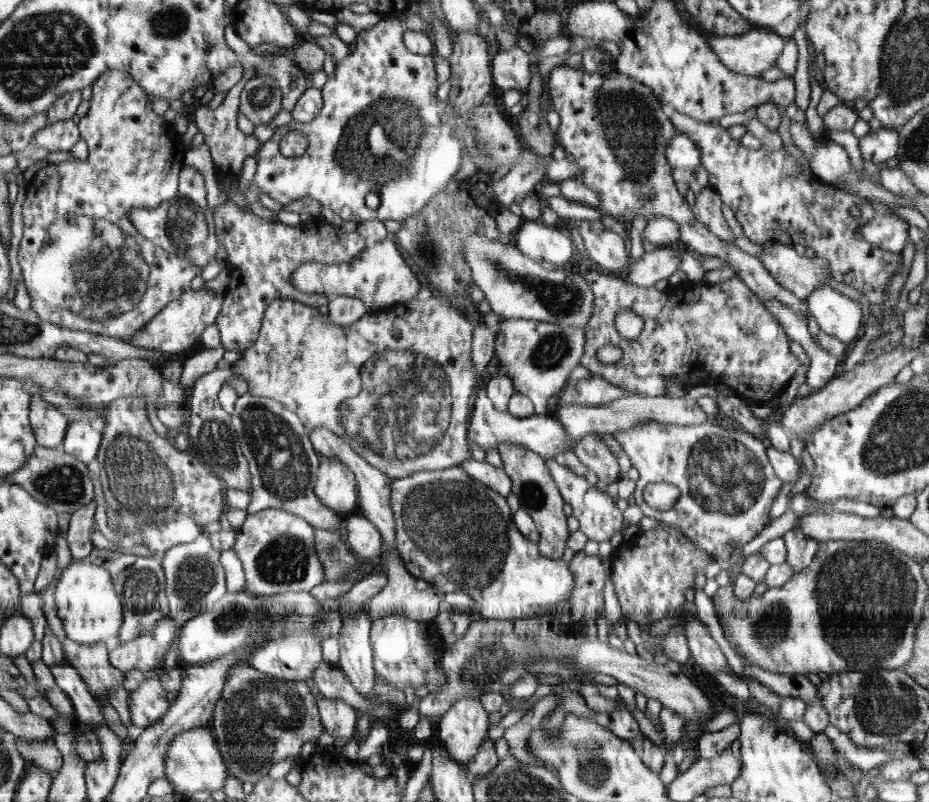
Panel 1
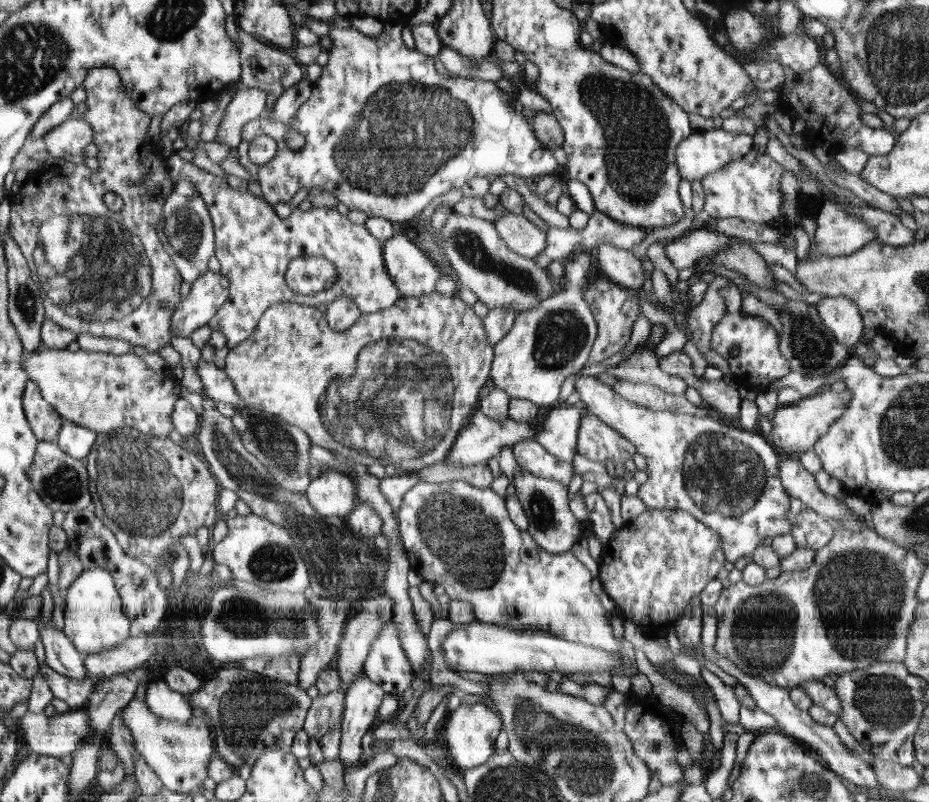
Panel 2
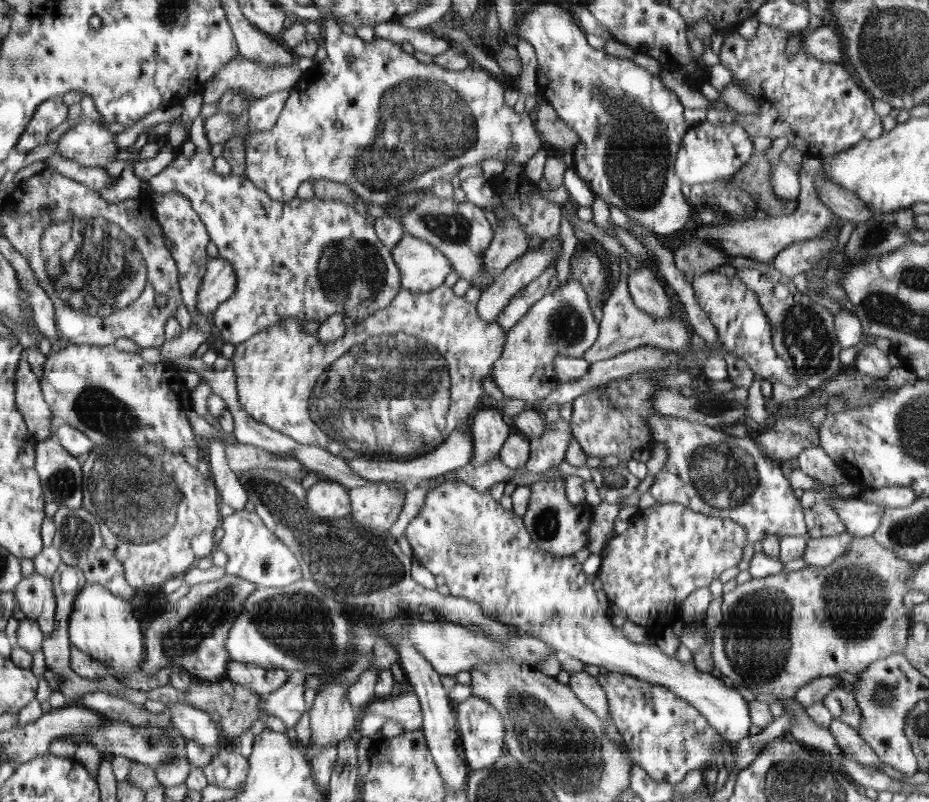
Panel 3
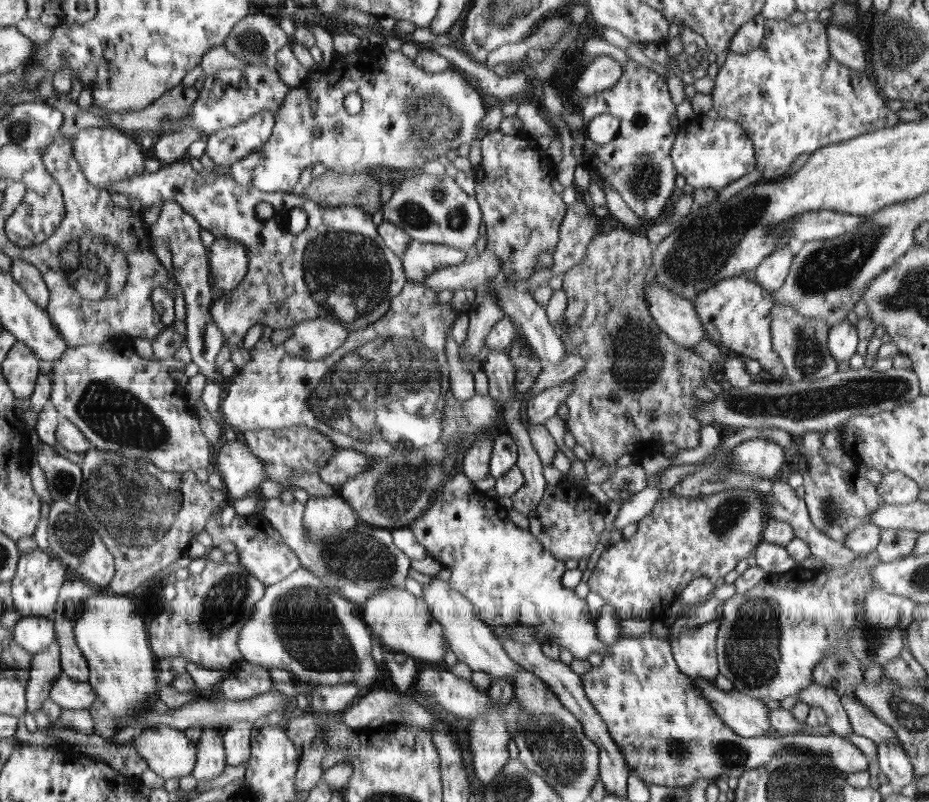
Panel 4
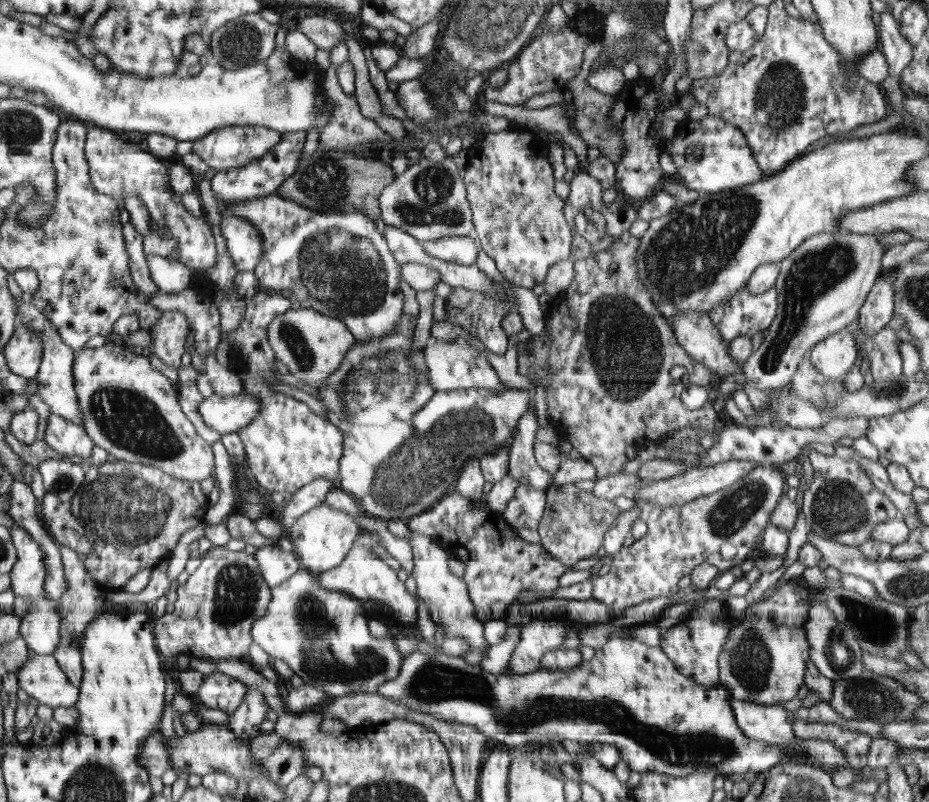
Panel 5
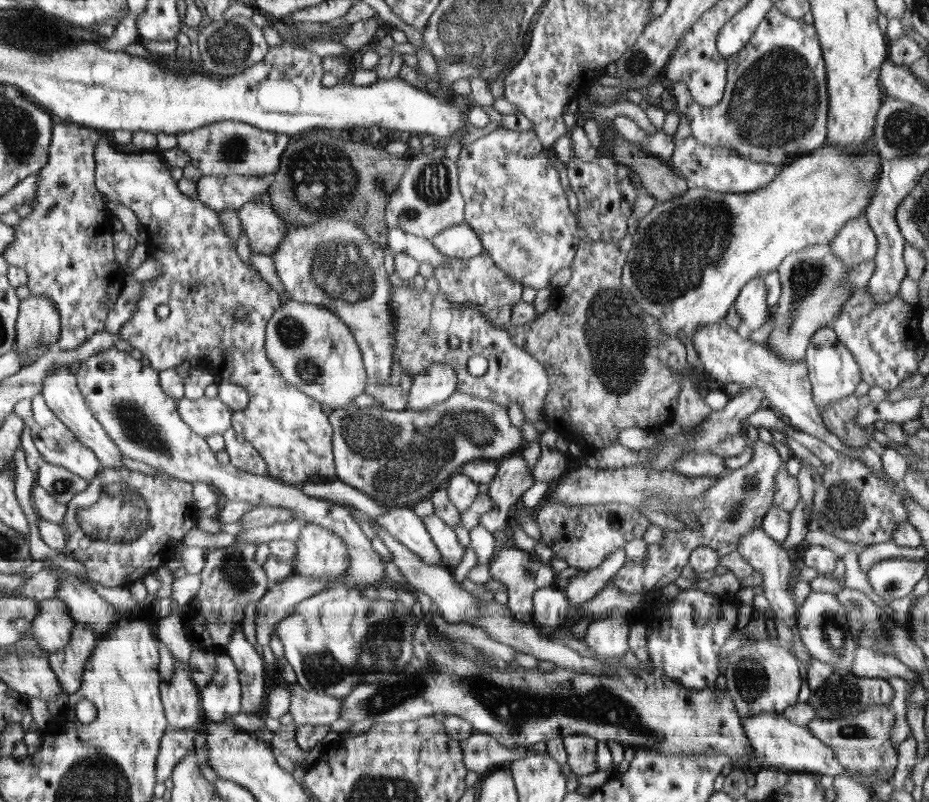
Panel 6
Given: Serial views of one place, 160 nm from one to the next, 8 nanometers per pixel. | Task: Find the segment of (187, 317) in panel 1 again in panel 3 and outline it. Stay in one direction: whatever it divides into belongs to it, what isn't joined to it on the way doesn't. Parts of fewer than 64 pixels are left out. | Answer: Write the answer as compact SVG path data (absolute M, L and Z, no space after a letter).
M220 256L212 257L208 262L208 270L198 291L198 312L209 318L216 308L226 302L236 289L236 273L232 263Z

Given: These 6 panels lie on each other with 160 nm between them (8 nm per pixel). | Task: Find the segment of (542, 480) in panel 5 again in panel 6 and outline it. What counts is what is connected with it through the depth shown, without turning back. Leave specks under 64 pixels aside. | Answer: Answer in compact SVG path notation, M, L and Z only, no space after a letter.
M521 450L498 460L499 469L490 484L488 493L493 500L492 508L477 519L492 534L510 525L509 516L515 503L536 480L530 474Z

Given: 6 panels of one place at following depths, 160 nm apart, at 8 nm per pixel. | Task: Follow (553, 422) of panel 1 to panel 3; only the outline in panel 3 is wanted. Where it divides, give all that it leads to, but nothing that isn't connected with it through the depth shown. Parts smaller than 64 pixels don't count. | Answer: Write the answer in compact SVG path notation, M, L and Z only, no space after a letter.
M468 428L464 432L455 431L440 447L436 447L426 456L418 457L418 460L363 459L362 457L356 457L347 462L347 465L366 480L401 482L408 485L409 489L413 489L424 481L428 482L436 476L444 475L446 472L452 472L452 470L468 465L473 455L473 443L472 432Z

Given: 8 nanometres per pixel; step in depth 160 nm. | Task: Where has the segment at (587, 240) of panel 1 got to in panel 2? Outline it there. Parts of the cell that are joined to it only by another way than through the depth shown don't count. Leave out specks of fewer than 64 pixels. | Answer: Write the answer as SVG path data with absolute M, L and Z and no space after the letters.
M607 242L597 244L596 248L600 268L610 281L628 289L641 290L647 274L643 262L634 257L631 250L616 248Z

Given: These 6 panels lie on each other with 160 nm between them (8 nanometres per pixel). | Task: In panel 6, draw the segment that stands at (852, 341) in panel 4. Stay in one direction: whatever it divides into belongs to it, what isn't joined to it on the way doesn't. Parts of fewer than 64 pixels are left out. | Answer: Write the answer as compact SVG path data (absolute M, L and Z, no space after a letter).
M831 327L821 328L812 334L805 354L806 370L808 370L813 401L817 406L829 406L841 398L853 394L861 381L861 373L854 356L840 343Z

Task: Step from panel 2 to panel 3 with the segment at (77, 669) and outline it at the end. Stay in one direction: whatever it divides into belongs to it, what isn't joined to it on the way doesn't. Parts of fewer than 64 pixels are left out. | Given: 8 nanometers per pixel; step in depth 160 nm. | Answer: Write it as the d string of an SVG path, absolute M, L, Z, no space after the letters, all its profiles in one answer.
M36 571L22 579L13 590L16 609L22 610L27 619L36 621L49 639L55 627L57 607L53 581Z

